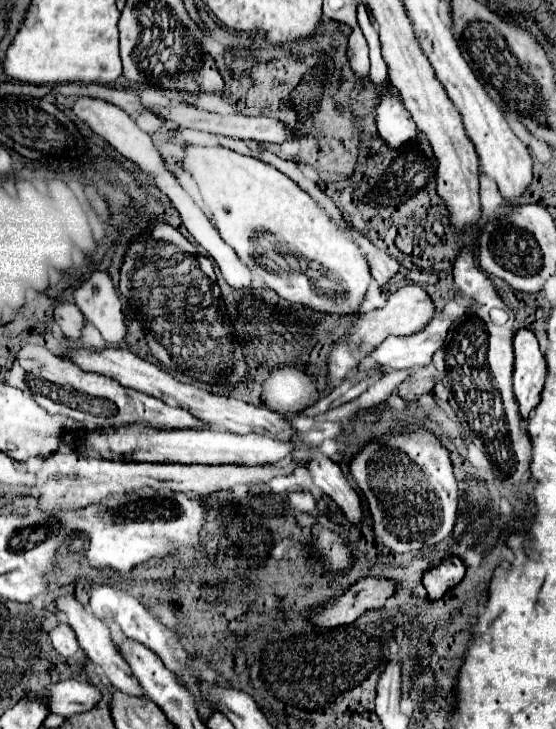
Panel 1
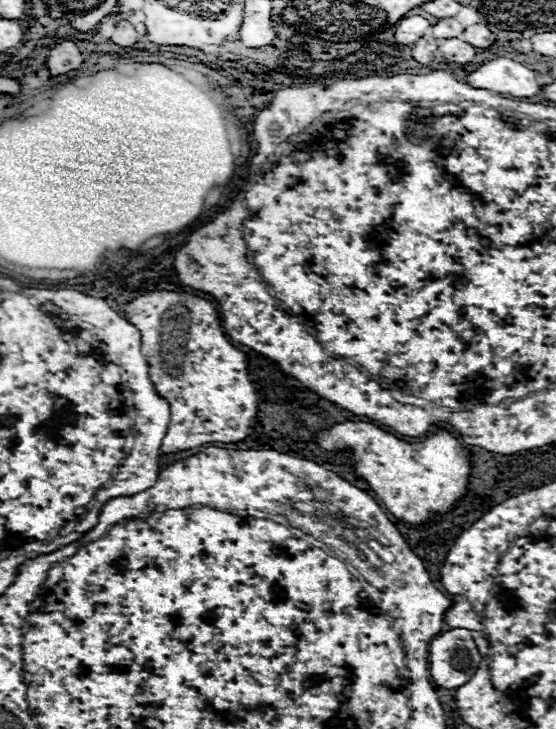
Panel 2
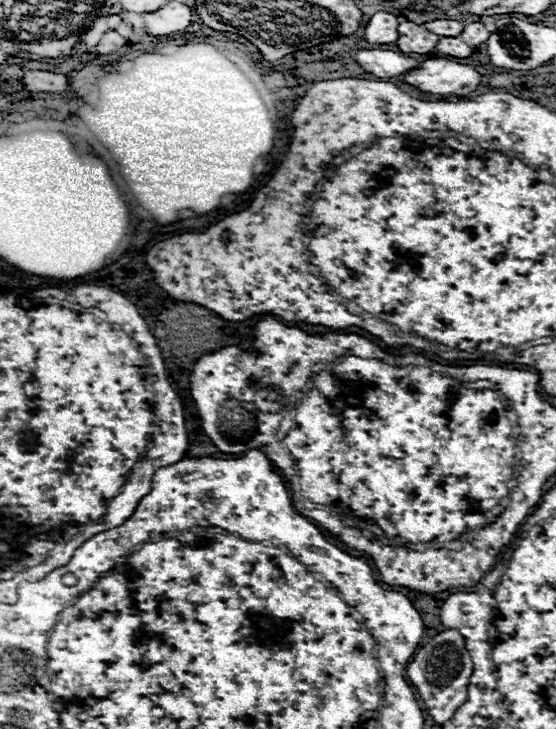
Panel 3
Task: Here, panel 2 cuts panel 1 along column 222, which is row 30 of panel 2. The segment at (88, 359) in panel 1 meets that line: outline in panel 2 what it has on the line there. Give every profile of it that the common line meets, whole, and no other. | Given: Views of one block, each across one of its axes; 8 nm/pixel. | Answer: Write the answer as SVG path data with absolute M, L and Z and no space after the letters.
M422 16L402 18L402 20L396 24L394 38L396 38L398 44L412 46L418 38L422 38L424 34L428 34L430 28L432 28L432 24L430 24L426 18L422 18Z

